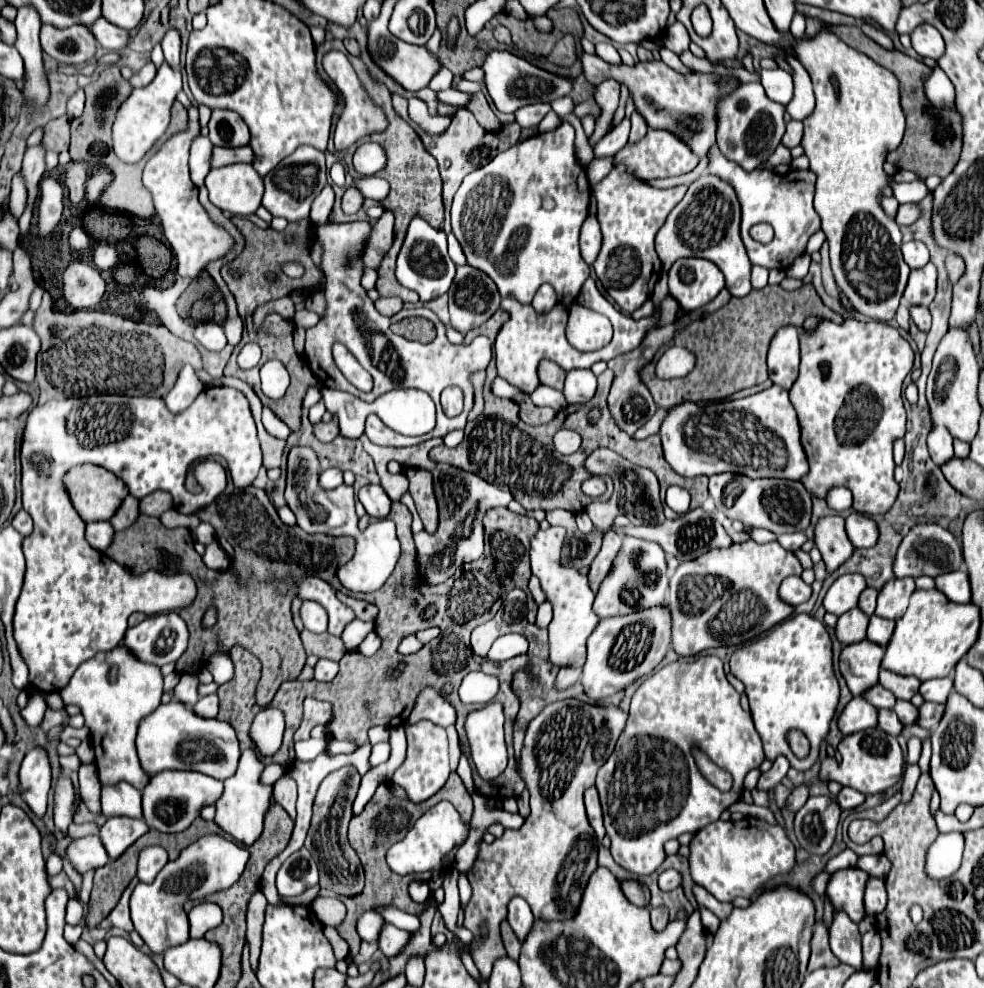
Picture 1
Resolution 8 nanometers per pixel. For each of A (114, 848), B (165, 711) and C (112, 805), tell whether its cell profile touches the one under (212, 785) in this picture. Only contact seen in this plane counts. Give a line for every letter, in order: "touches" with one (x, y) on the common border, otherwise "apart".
A: touches (145, 822)
B: touches (189, 770)
C: touches (141, 804)

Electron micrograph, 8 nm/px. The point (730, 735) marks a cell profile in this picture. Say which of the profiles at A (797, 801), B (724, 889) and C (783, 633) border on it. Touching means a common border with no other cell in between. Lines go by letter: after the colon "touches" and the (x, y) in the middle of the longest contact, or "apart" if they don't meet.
A: apart
B: touches (706, 825)
C: touches (758, 734)

